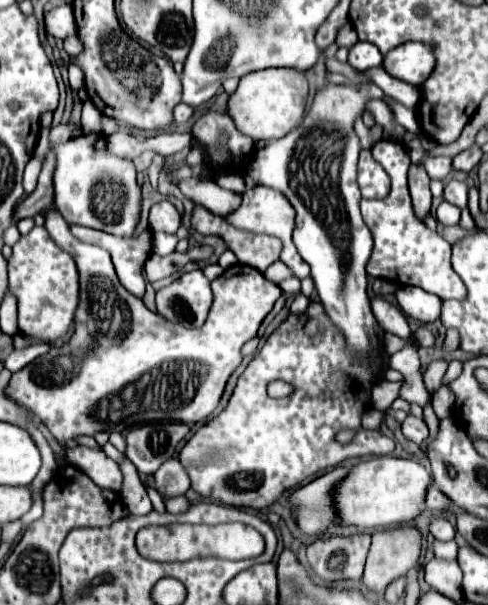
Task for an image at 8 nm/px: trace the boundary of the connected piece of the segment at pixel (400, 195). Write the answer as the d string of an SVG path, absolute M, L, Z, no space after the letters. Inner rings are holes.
M382 139L372 149L374 159L384 167L392 179L392 189L386 199L362 199L360 209L364 223L374 237L374 249L366 265L366 273L372 277L382 277L398 285L416 285L440 299L464 299L466 287L462 279L454 273L450 265L450 243L442 239L436 231L430 231L418 217L414 217L410 193L408 193L408 167L410 157L404 143Z

